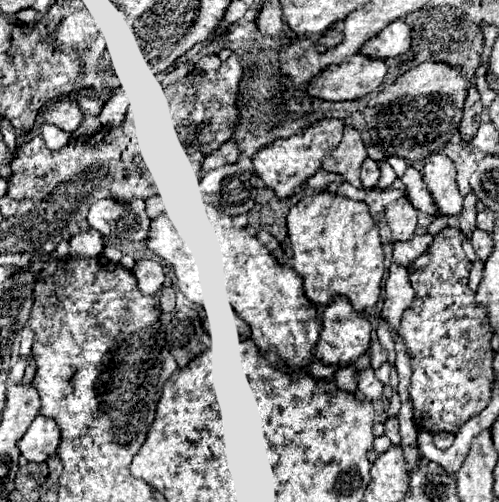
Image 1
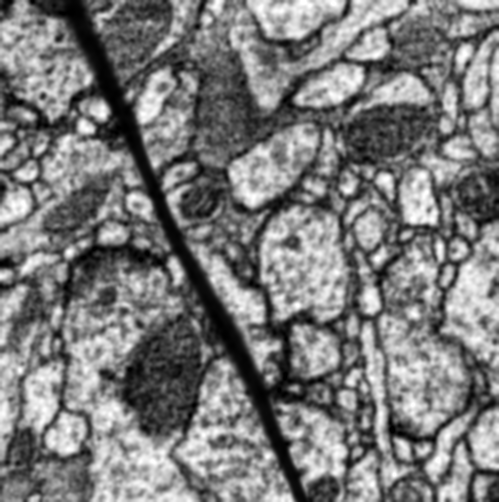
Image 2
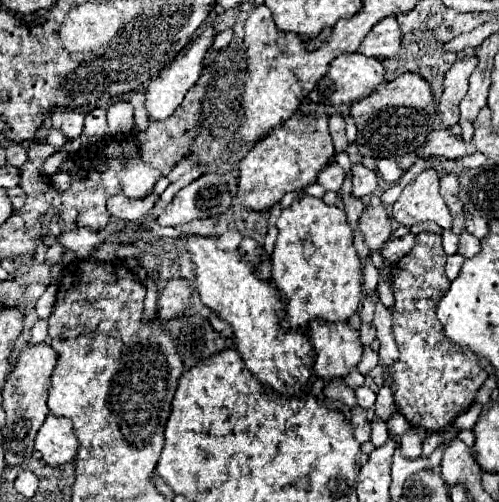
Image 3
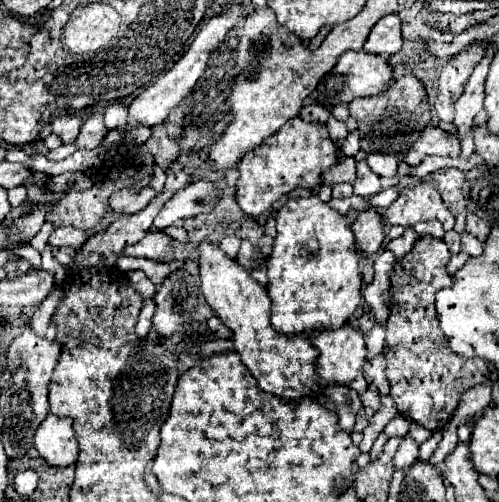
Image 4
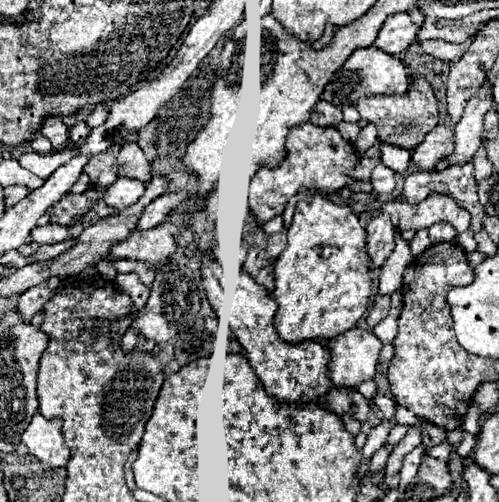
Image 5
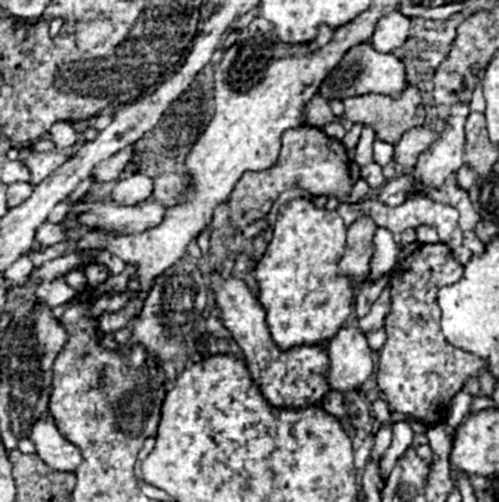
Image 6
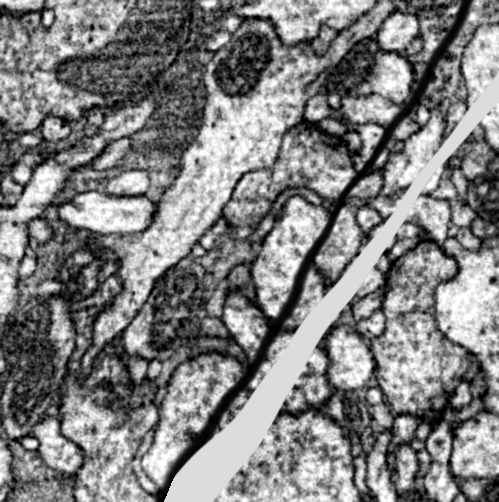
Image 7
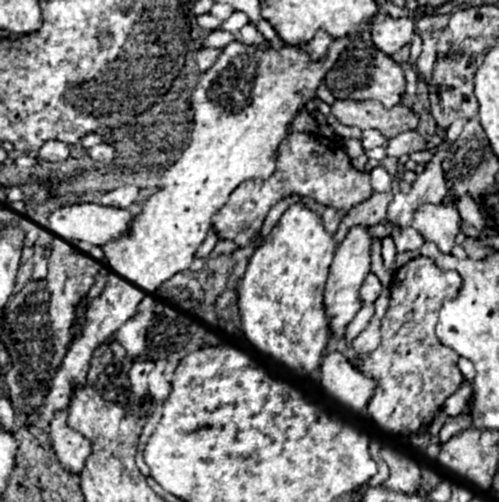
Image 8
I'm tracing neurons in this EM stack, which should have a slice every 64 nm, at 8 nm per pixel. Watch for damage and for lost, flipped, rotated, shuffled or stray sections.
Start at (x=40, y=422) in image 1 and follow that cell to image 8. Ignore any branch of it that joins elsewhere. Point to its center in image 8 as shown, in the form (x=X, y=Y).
(x=73, y=451)

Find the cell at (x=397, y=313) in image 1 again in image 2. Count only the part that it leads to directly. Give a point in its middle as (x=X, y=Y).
(x=369, y=302)

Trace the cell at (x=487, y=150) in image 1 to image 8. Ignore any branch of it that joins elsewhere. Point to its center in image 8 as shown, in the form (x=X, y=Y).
(x=412, y=141)

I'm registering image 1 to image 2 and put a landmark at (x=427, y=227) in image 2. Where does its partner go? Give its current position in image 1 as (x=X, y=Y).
(x=452, y=219)

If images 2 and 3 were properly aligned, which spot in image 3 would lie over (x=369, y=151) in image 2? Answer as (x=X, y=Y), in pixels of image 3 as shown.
(x=379, y=147)

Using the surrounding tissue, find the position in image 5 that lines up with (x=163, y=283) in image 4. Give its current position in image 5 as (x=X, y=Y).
(x=158, y=283)

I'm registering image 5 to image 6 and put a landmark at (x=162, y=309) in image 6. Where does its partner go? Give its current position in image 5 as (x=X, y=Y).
(x=157, y=309)

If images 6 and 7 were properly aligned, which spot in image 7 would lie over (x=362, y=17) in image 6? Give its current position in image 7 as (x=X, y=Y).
(x=365, y=18)

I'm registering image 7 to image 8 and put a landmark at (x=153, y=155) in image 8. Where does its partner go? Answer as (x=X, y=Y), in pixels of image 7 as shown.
(x=160, y=139)

